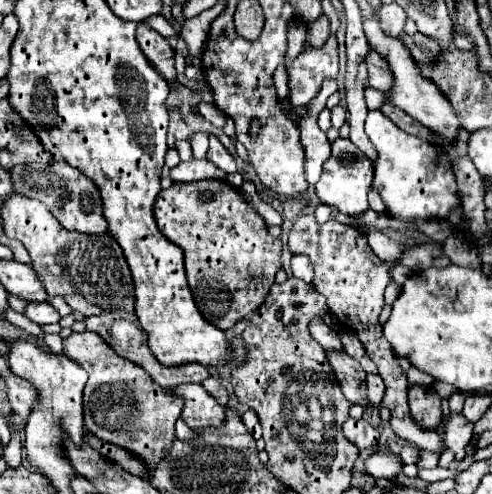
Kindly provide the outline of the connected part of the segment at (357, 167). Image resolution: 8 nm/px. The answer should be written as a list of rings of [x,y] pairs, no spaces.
[[[338,137],[332,143],[332,155],[322,165],[322,175],[316,183],[316,195],[320,203],[338,209],[344,215],[362,215],[368,209],[368,191],[372,185],[372,161],[350,139]]]

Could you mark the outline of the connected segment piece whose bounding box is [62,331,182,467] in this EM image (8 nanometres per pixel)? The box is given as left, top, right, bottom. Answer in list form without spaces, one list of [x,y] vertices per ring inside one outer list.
[[[92,331],[72,333],[64,339],[62,353],[88,371],[88,383],[84,387],[84,429],[102,441],[110,441],[140,455],[154,467],[164,451],[172,447],[176,437],[174,423],[180,417],[182,399],[168,395],[140,365],[116,355],[112,347]]]

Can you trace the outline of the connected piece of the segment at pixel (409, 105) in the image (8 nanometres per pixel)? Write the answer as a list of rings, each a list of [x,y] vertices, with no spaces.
[[[370,17],[364,21],[364,31],[366,31],[366,37],[368,37],[368,43],[372,49],[376,49],[388,63],[390,63],[390,69],[394,73],[394,87],[392,91],[386,95],[386,99],[400,107],[402,111],[406,111],[410,117],[414,117],[418,123],[422,123],[426,129],[434,131],[434,133],[440,133],[444,135],[448,141],[456,141],[458,137],[458,131],[462,129],[462,125],[458,123],[458,117],[454,115],[454,109],[450,107],[450,101],[442,95],[442,91],[438,91],[438,87],[430,81],[430,79],[424,79],[420,73],[418,73],[418,67],[416,67],[416,61],[412,59],[410,51],[398,41],[398,39],[392,39],[388,35],[384,35],[384,31],[380,29],[378,25],[378,17]]]

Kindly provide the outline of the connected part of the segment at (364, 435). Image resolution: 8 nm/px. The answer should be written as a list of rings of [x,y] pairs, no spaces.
[[[348,419],[342,425],[342,433],[350,443],[354,443],[358,449],[374,447],[378,443],[378,429],[374,429],[368,421],[364,419]]]

